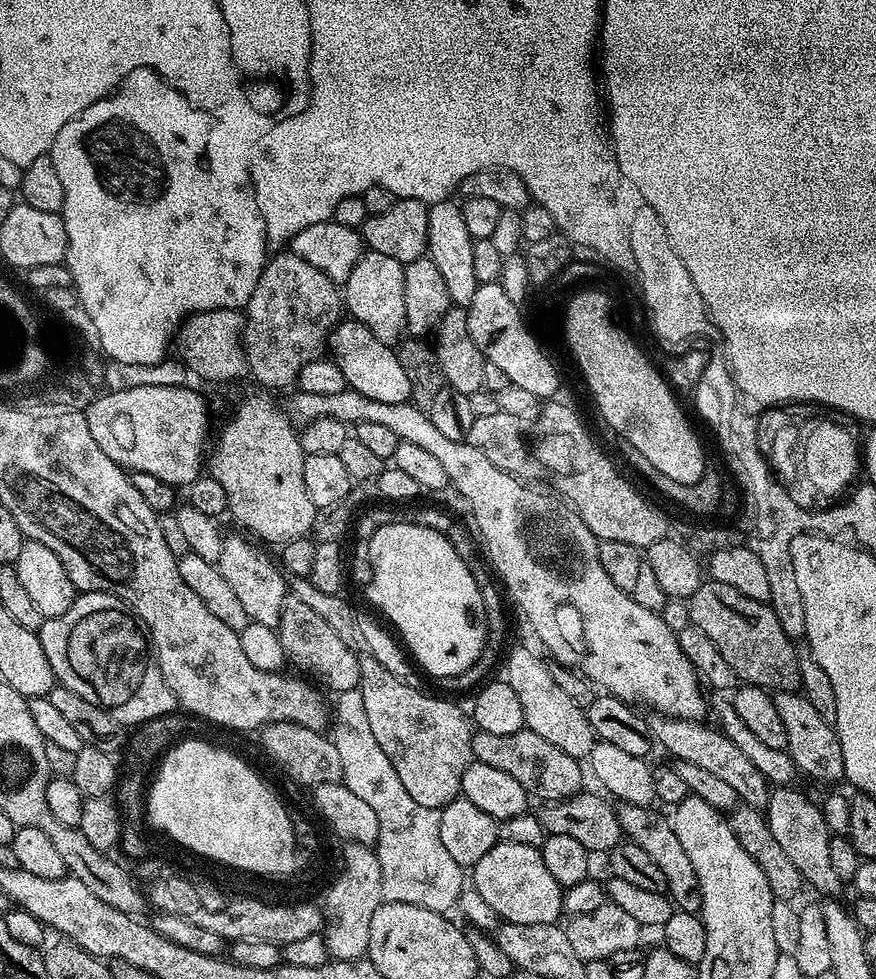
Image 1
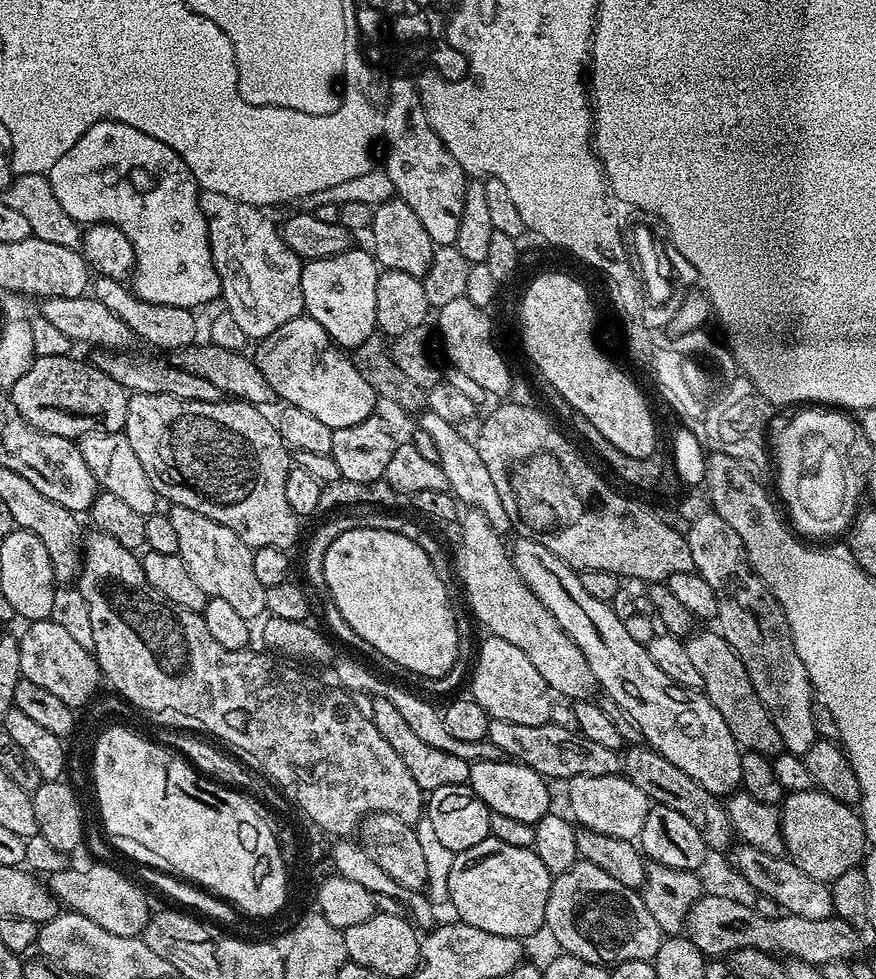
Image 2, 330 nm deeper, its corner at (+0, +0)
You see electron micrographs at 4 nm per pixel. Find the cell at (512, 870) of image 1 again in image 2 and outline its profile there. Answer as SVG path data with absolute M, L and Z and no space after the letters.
M488 836L478 846L455 853L449 874L450 908L464 924L524 942L527 936L545 927L546 902L553 879L542 866L542 858L531 848L510 846Z

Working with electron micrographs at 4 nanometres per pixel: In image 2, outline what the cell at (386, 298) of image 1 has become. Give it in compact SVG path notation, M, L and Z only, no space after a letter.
M359 246L330 258L307 261L301 267L304 312L314 318L314 322L326 330L333 344L341 349L351 350L362 346L362 342L377 331L374 305L381 271L371 251L364 249L363 252Z

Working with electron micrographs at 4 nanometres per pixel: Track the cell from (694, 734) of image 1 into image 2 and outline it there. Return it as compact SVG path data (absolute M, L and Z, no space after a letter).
M468 508L459 517L459 524L460 553L454 556L454 572L464 583L464 596L472 607L475 623L488 628L484 630L491 635L510 642L510 646L518 646L557 697L572 702L589 699L597 683L582 650L578 650L573 640L561 630L554 614L542 606L526 582L522 582L518 570L512 565L509 549L500 541L503 540L501 533L488 521L486 514L476 508Z

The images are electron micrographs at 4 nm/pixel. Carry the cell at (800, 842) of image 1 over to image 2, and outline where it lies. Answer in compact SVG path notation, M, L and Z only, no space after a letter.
M519 539L510 544L510 555L512 565L518 570L522 582L526 582L526 586L540 599L542 606L546 606L546 610L554 614L561 630L573 640L578 650L582 650L599 691L604 691L603 695L607 699L616 703L633 719L643 736L643 743L653 748L662 758L666 758L666 762L674 762L674 766L678 766L682 774L690 774L690 778L694 778L698 786L706 786L706 790L710 790L715 796L727 798L737 791L741 787L742 749L734 734L730 734L730 726L726 726L722 714L714 710L703 691L678 686L673 680L666 678L666 674L662 674L662 670L658 670L658 665L650 659L647 647L630 638L624 621L618 618L618 614L614 614L611 603L594 598L591 594L586 594L586 590L582 590L577 569L562 562L562 558L555 556L537 540Z

